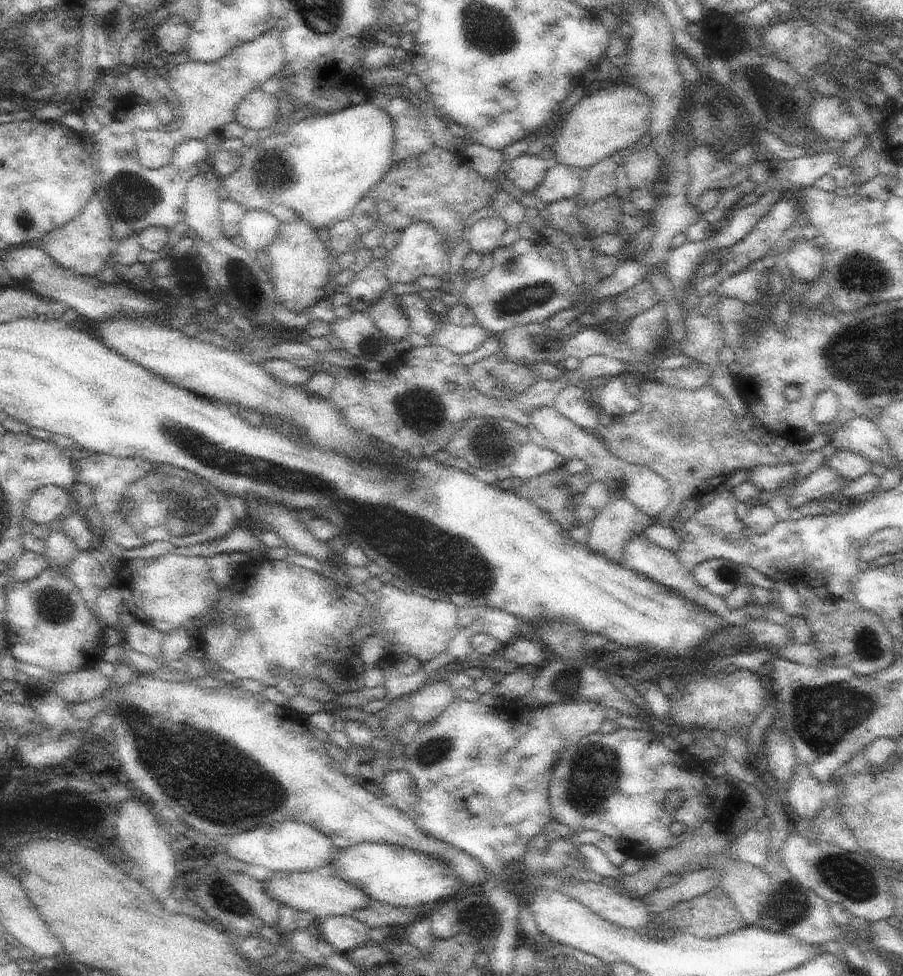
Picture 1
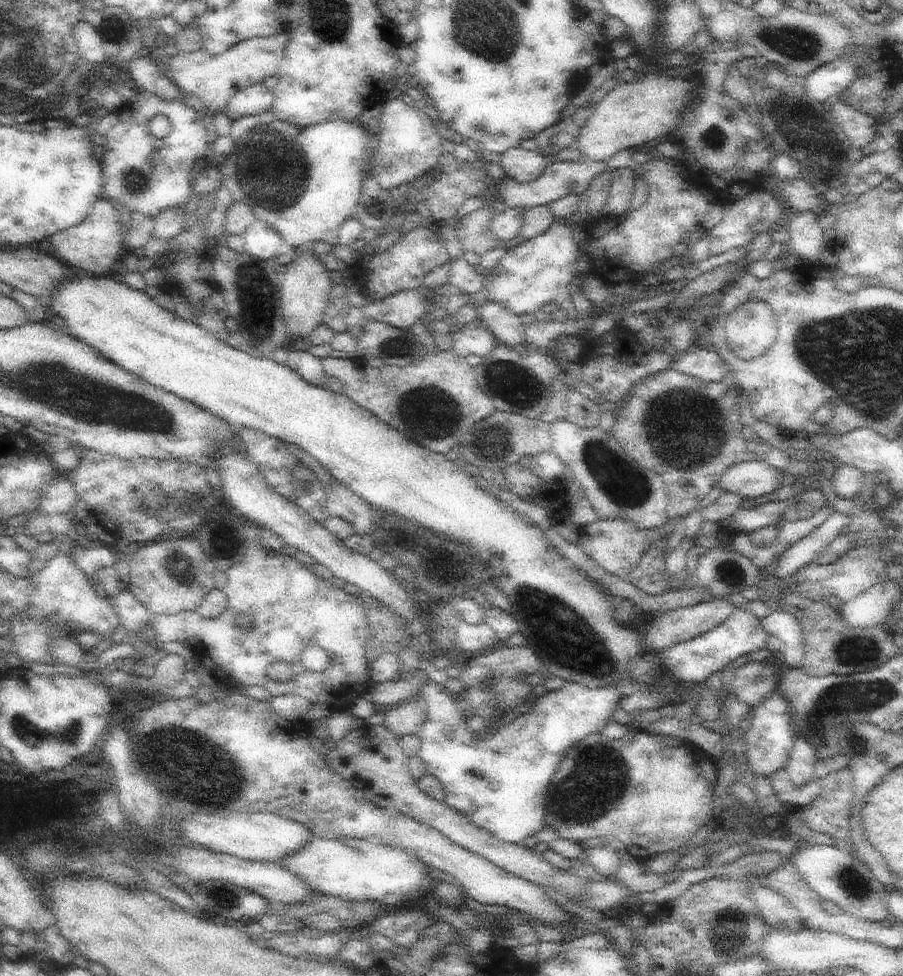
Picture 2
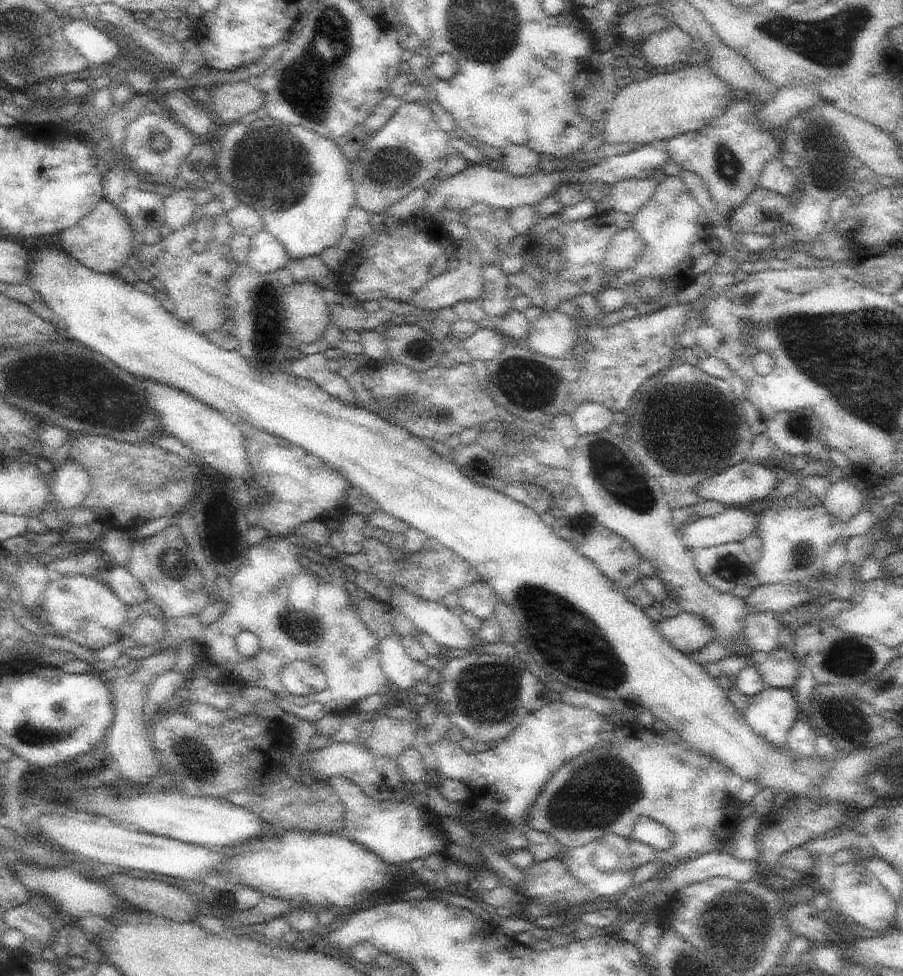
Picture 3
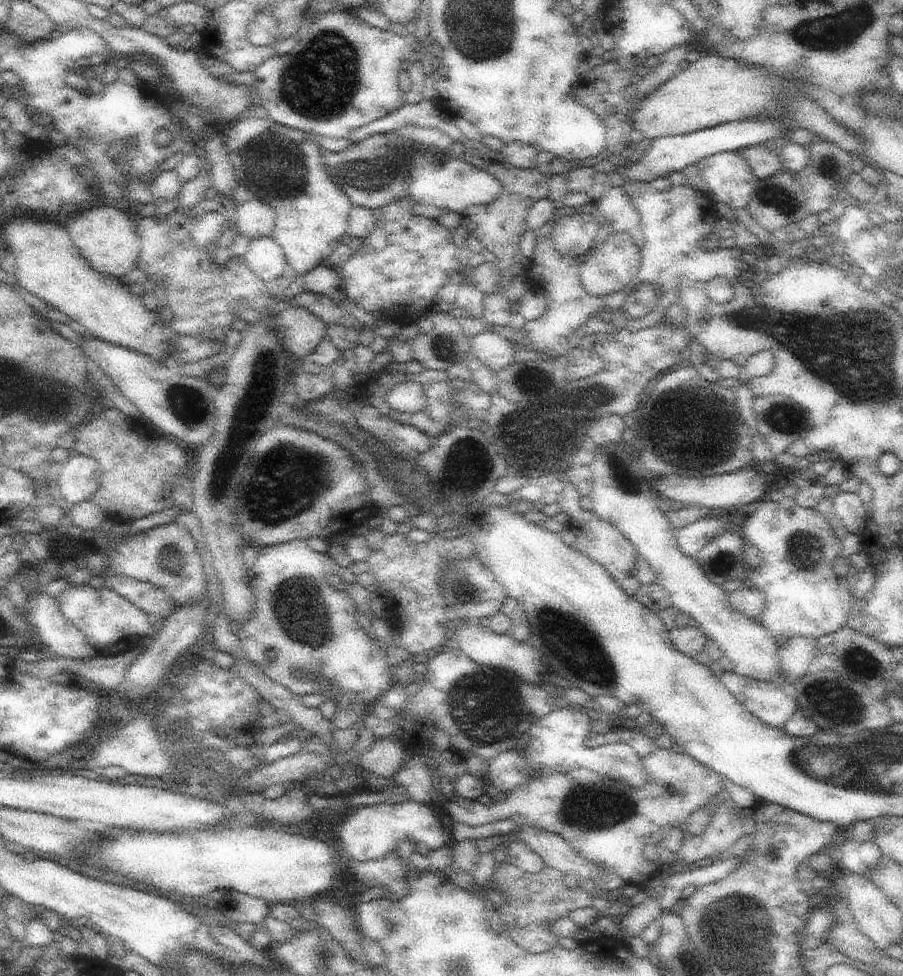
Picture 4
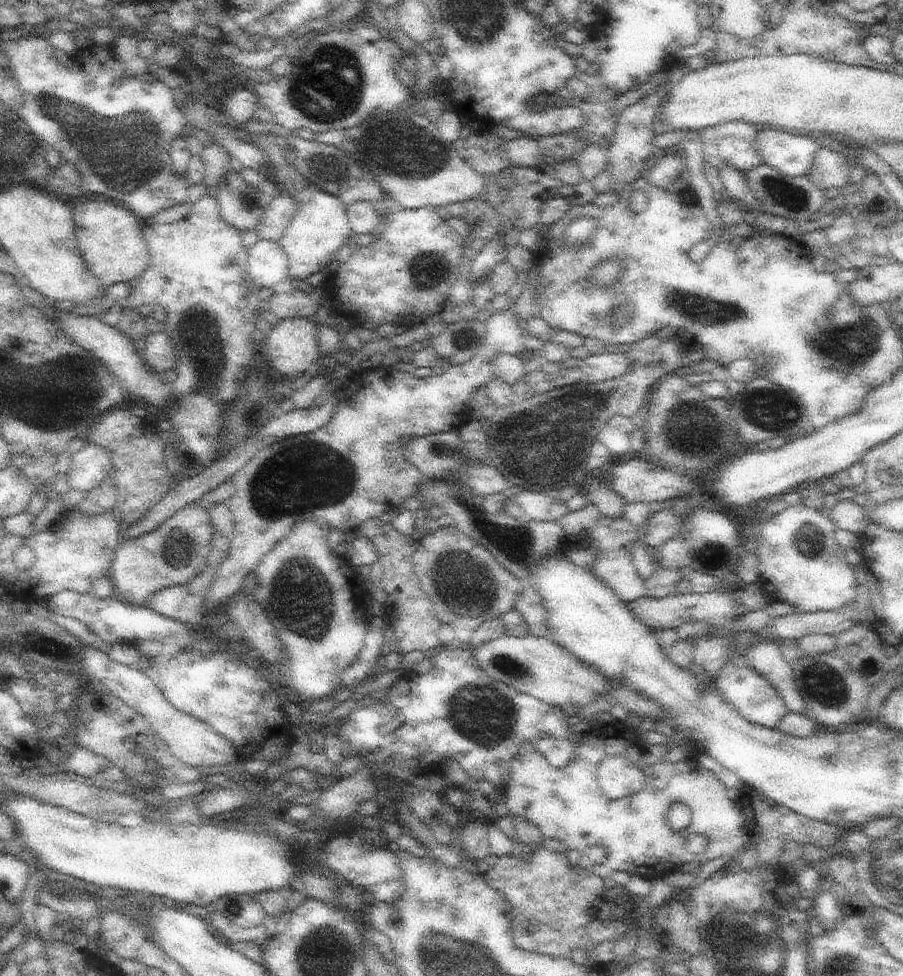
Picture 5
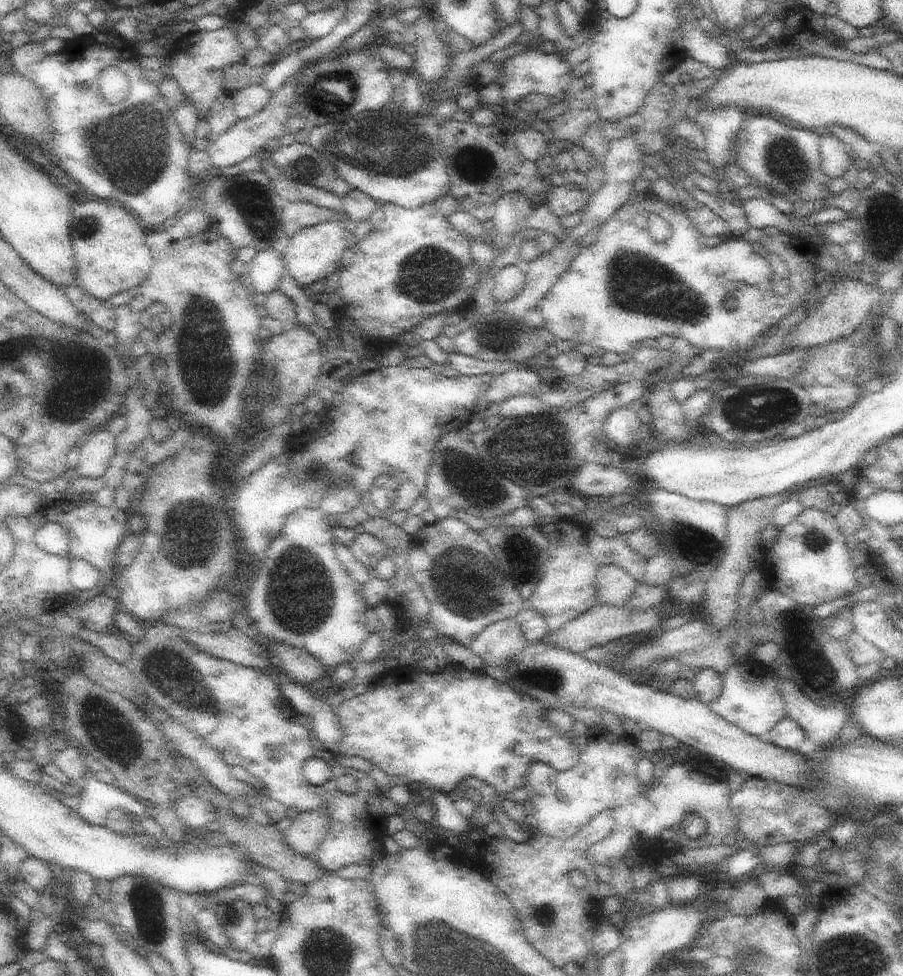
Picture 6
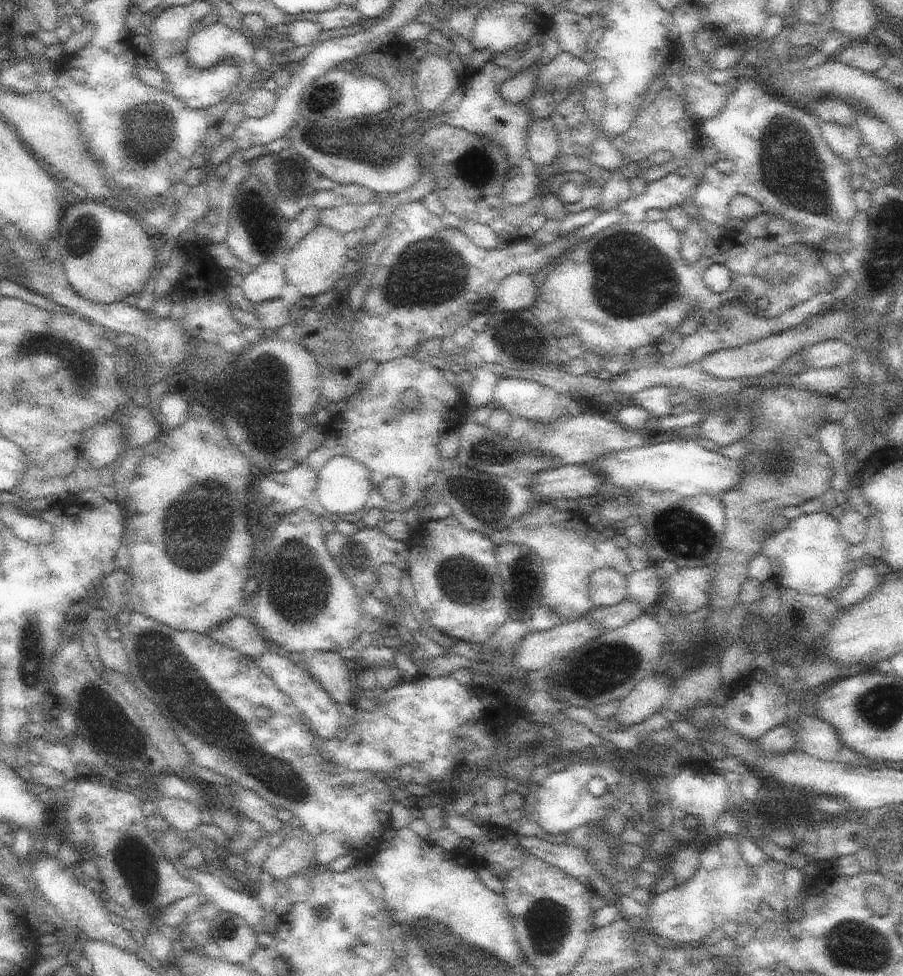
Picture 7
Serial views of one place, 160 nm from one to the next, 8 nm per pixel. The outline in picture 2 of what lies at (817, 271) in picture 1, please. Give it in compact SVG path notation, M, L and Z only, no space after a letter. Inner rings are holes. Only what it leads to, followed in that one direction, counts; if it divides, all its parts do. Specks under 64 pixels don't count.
M799 211L792 213L785 224L788 232L786 251L798 254L806 262L819 262L818 254L826 245L825 231L820 226L816 211Z

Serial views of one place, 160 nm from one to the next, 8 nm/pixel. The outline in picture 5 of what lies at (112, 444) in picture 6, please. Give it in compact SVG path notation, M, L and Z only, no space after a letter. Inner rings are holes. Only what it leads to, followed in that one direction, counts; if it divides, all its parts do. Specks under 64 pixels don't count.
M86 443L78 454L67 474L67 488L90 492L101 485L113 470L112 457L103 446Z

